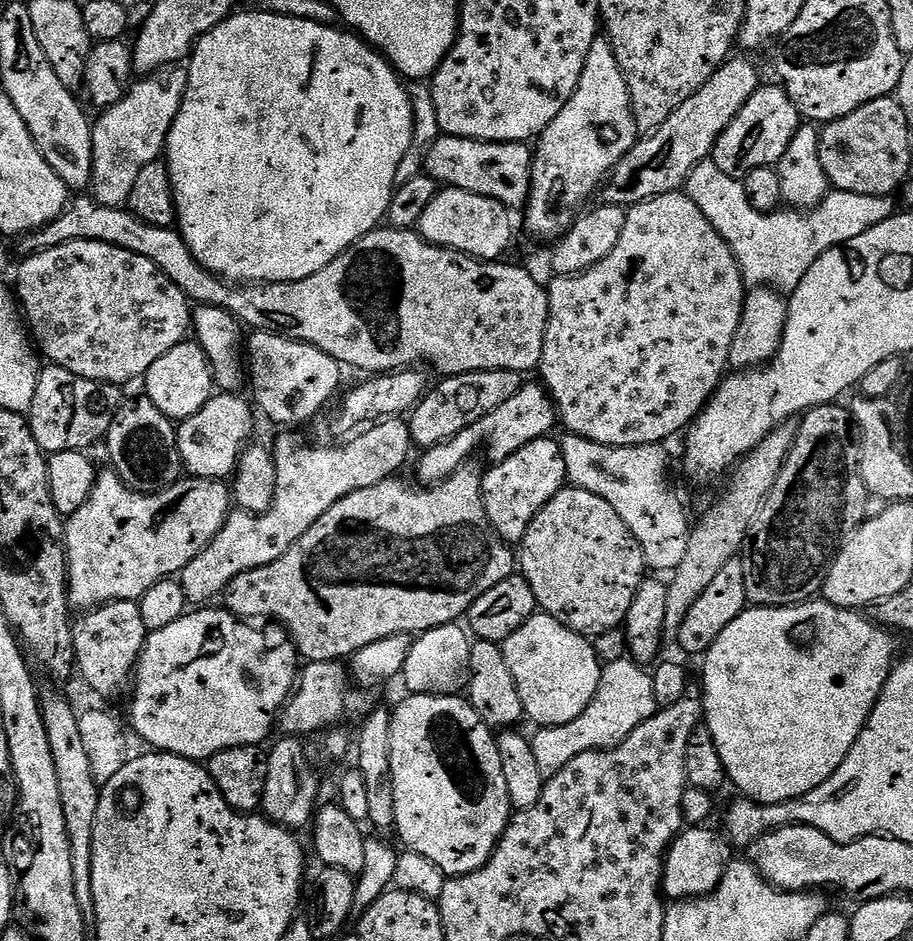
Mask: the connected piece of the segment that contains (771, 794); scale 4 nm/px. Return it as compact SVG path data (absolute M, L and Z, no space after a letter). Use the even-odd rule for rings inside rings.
M813 598L805 600L802 604L791 604L785 608L758 608L749 607L741 616L734 618L722 634L718 634L718 642L710 646L710 650L704 653L702 663L704 663L704 705L703 723L710 730L714 738L714 746L718 746L718 755L722 758L724 775L737 788L737 793L743 794L749 800L755 800L758 804L784 804L787 800L799 800L801 796L810 794L822 782L842 766L846 754L858 742L858 734L862 734L862 726L870 718L878 698L882 694L882 686L886 686L886 678L892 673L892 666L897 659L896 652L897 637L889 629L880 627L867 615L850 608L839 608L834 606L829 600L823 598Z

